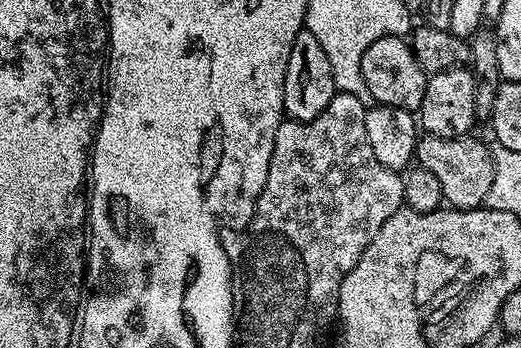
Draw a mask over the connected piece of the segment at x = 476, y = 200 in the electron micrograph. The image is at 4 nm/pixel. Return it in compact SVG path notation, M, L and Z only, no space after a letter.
M423 134L418 140L417 166L428 169L440 181L443 200L460 211L473 211L485 204L494 176L493 150L474 138L473 134L462 135L458 139Z

